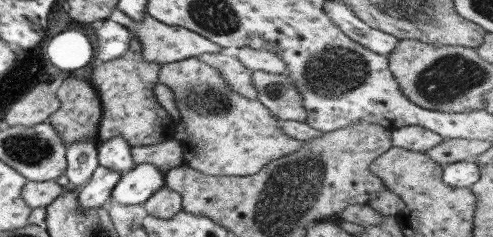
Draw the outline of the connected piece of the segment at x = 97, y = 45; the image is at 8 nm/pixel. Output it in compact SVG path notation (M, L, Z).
M103 20L94 29L94 56L97 63L123 56L129 48L132 34L123 25Z

